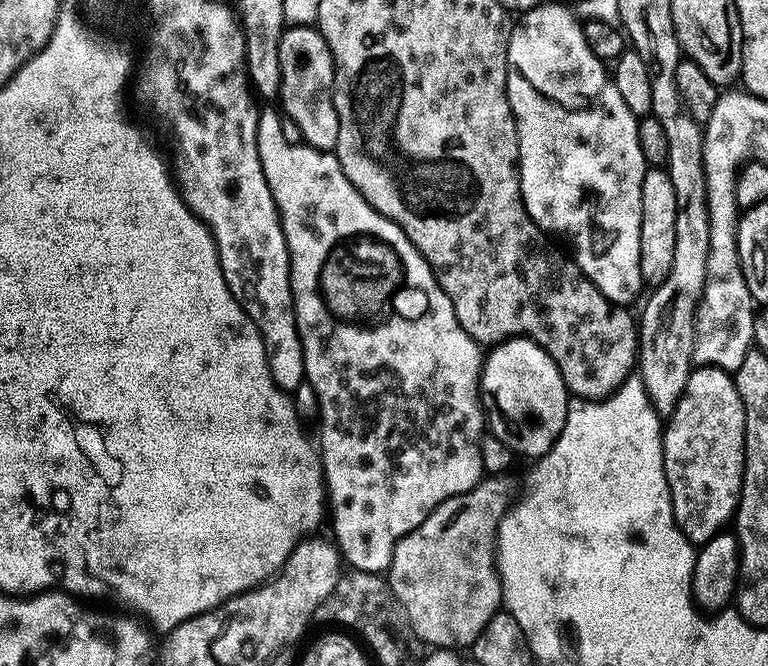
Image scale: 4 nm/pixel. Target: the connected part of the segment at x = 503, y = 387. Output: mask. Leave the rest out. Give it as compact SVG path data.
M527 338L505 340L489 352L492 353L483 357L480 370L480 405L484 407L487 431L506 442L506 446L511 448L517 457L545 456L566 426L566 414L570 403L570 393L562 382L558 366L548 357L546 350L542 350L533 340Z

